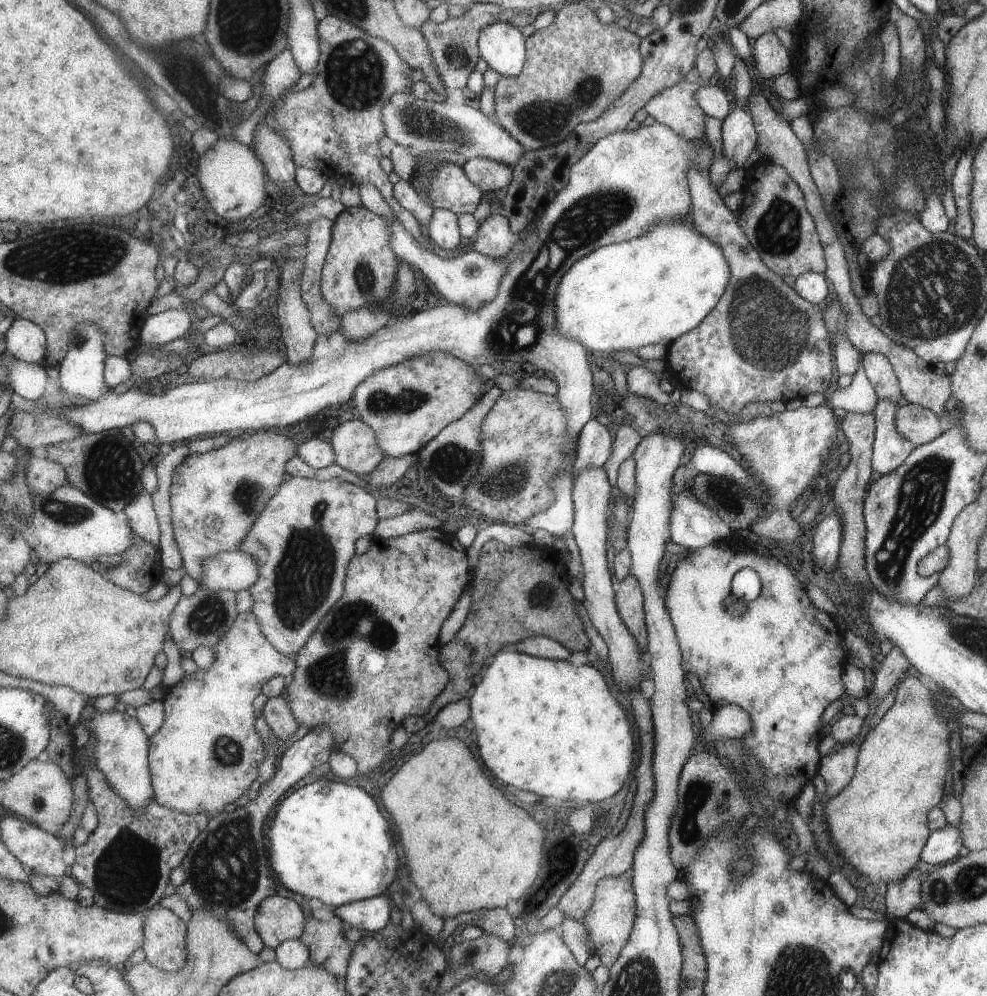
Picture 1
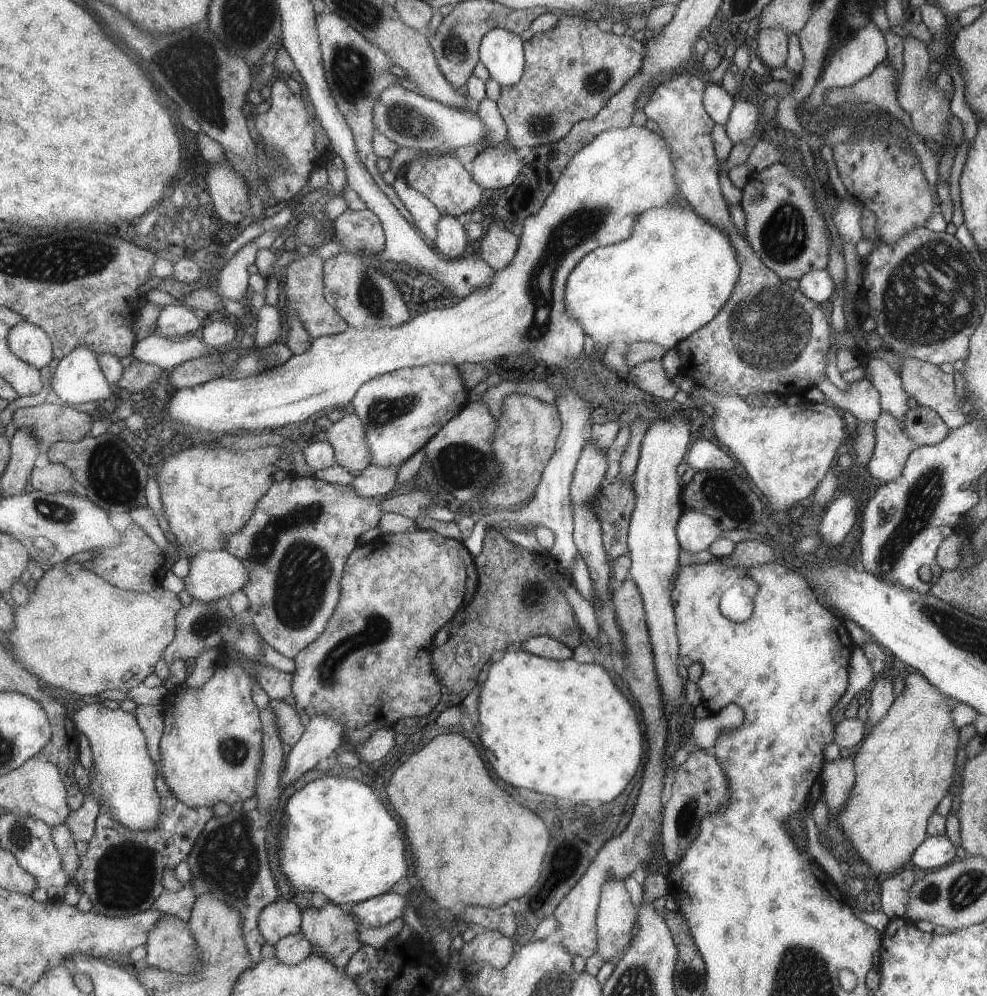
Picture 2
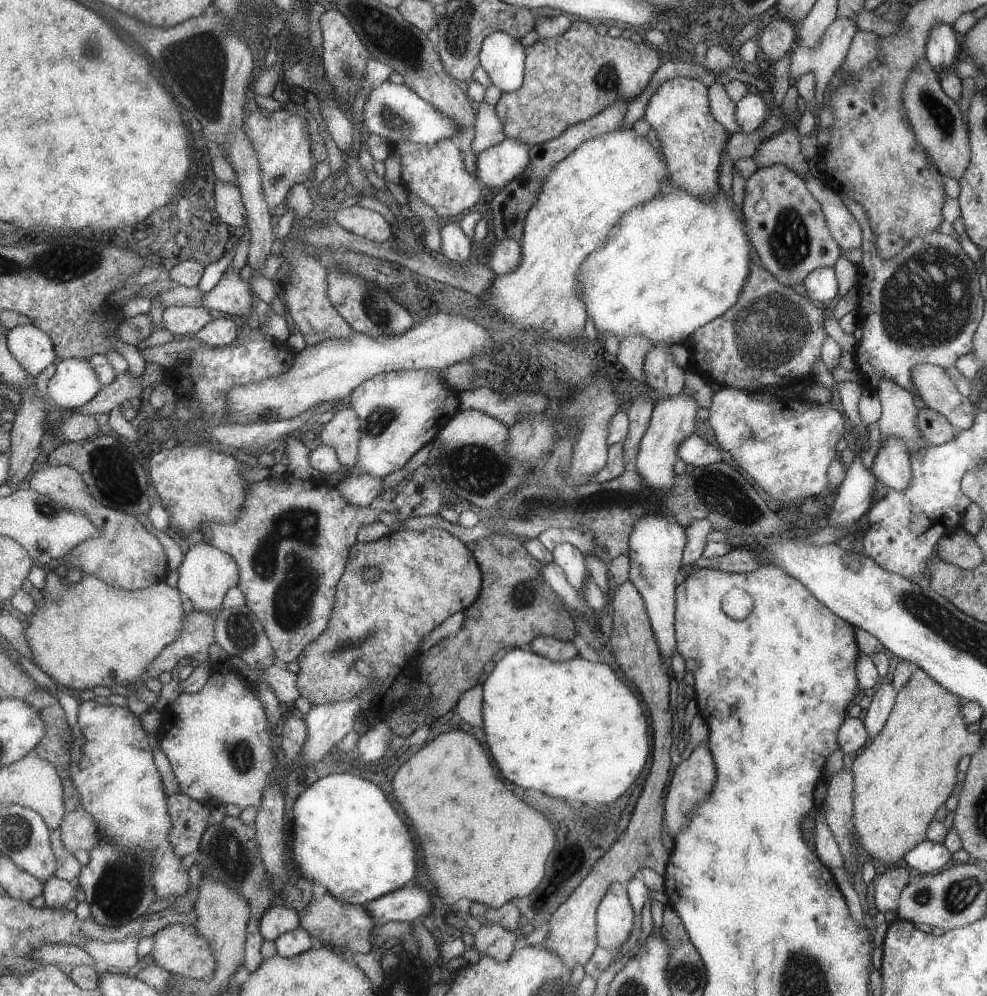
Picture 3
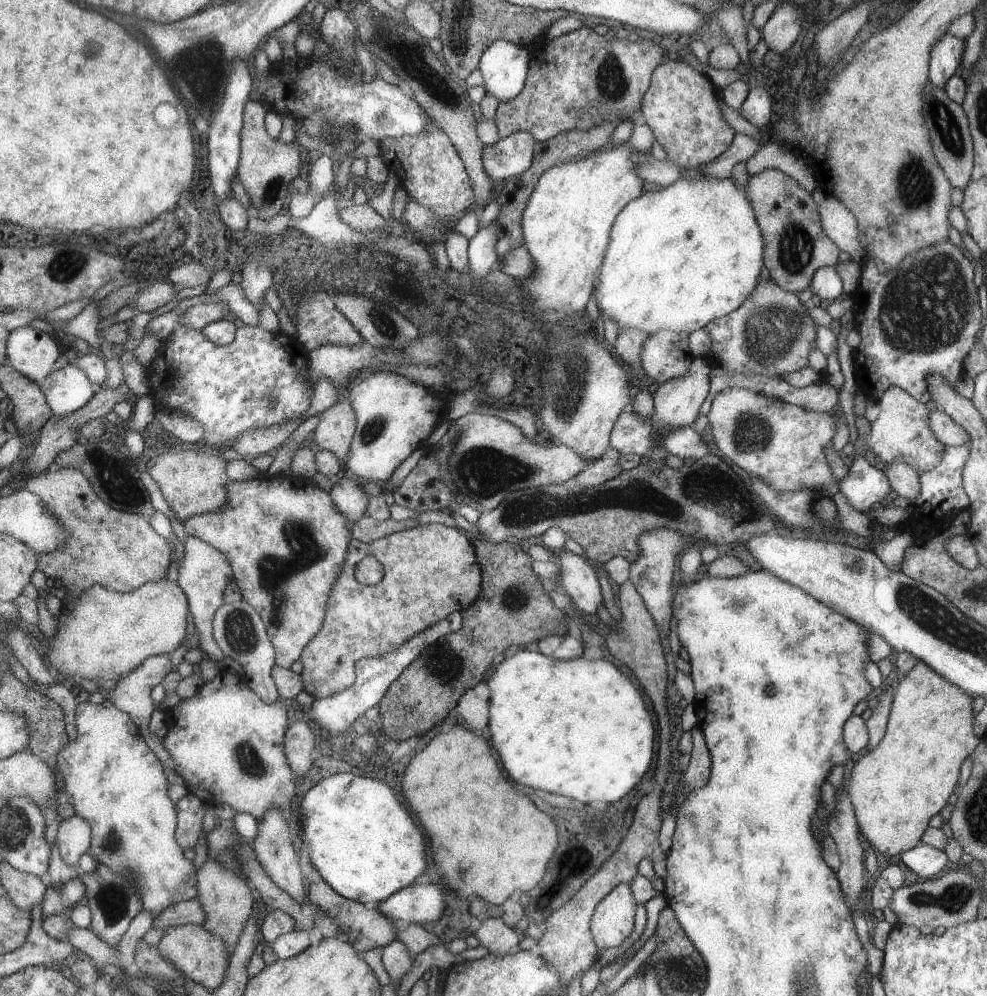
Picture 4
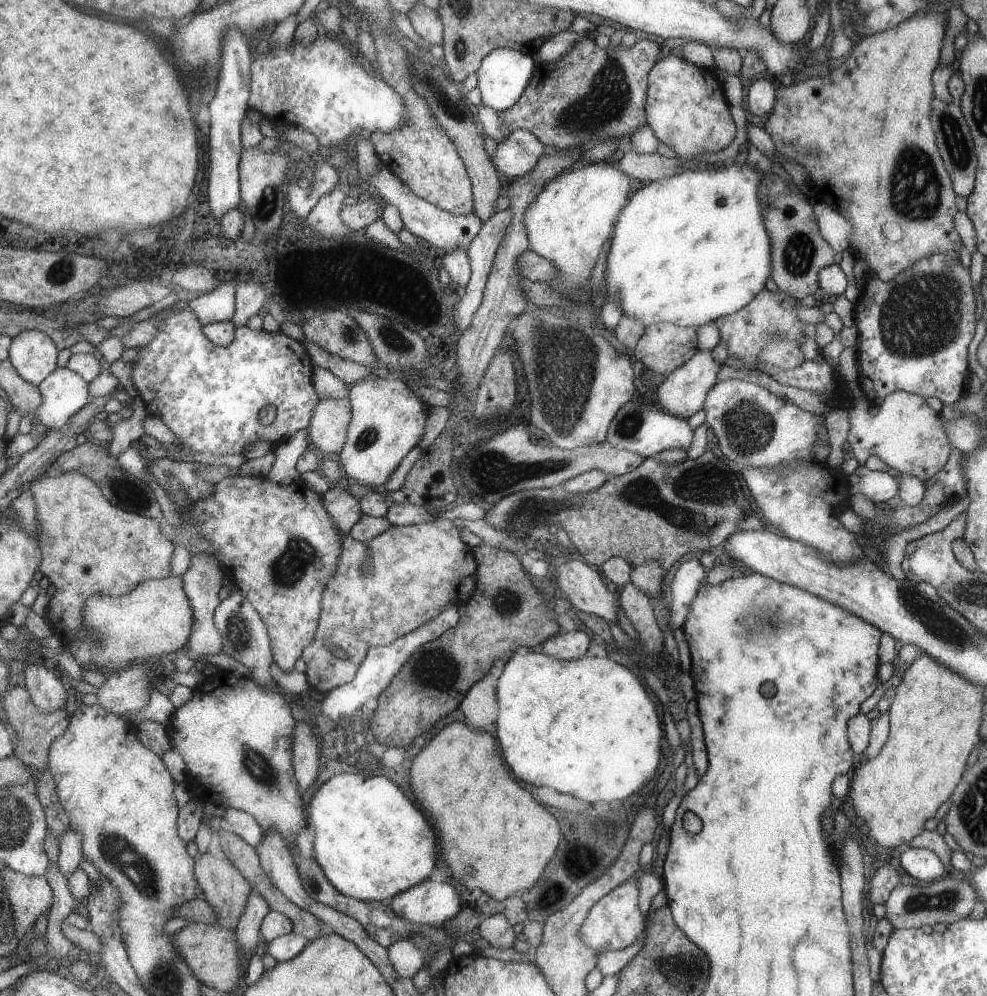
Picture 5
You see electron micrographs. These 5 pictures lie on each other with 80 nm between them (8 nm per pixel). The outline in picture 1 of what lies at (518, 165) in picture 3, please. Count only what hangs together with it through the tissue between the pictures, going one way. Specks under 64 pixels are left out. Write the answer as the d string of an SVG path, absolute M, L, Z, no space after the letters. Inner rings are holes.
M483 157L466 159L462 166L467 178L482 192L495 192L510 184L513 178L513 168L503 163Z

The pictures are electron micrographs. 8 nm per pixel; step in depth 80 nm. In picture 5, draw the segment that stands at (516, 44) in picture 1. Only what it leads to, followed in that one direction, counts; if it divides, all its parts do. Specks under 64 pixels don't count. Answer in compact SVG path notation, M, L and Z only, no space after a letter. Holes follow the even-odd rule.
M499 47L493 49L485 55L476 70L478 76L476 87L480 92L480 104L495 110L503 112L514 105L521 97L523 89L529 84L531 76L535 76L534 56L521 54L518 50L509 47Z

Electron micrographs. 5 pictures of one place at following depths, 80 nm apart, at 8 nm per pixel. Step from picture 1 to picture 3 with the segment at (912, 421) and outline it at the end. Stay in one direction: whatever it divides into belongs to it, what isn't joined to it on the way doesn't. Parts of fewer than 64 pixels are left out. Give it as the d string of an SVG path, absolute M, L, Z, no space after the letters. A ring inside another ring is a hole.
M929 407L918 410L917 424L922 437L931 446L940 445L951 440L957 432L951 426L951 423L947 422L945 416Z

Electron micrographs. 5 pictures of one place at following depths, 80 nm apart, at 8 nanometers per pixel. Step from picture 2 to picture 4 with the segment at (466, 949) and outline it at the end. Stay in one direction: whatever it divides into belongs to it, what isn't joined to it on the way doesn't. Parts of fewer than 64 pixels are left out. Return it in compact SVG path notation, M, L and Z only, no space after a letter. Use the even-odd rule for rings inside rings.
M497 917L481 921L477 930L472 934L485 950L500 957L515 951L520 941L517 932Z

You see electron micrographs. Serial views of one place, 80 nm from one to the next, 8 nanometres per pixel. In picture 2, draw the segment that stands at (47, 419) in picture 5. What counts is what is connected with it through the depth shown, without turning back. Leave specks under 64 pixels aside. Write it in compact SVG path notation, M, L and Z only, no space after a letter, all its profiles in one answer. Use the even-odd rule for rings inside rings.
M79 345L59 362L52 379L55 394L64 404L108 403L115 398L114 387L103 372L99 354Z

